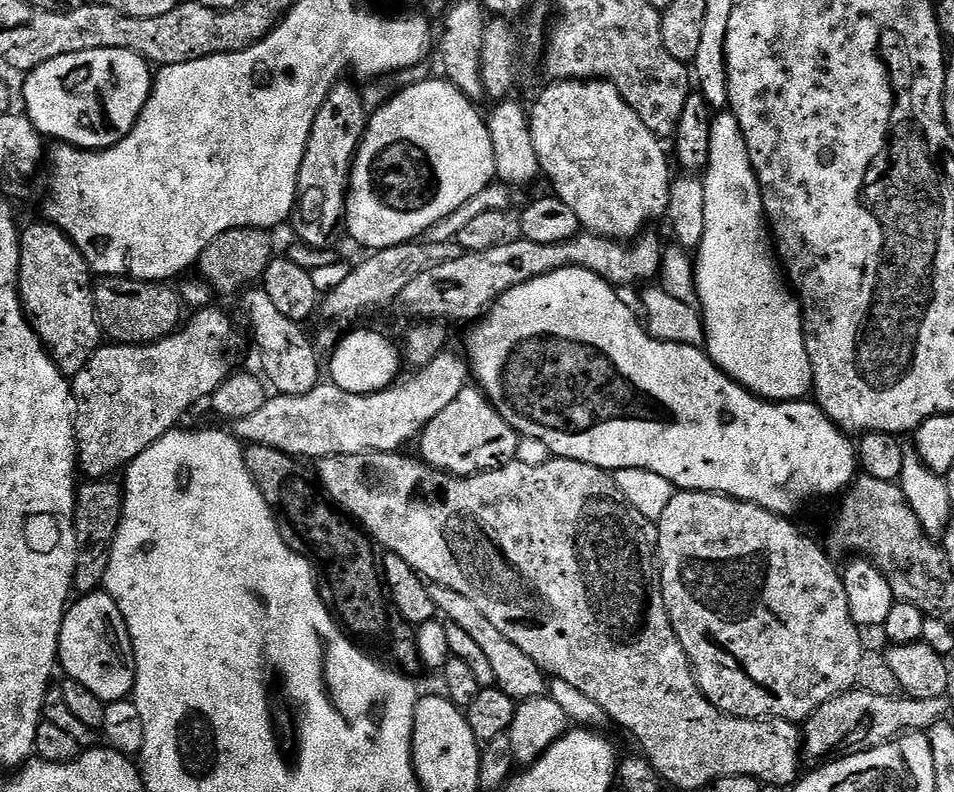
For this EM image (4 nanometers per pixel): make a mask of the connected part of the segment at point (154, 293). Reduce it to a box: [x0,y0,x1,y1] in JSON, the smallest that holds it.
[92,276,186,344]

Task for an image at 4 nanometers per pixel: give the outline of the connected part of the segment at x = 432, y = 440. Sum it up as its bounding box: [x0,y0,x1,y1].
[419,386,522,476]

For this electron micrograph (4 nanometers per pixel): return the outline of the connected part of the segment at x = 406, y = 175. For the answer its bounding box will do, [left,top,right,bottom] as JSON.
[344,78,496,250]

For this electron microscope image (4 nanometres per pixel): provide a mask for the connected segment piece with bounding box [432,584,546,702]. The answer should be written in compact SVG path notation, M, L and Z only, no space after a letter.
M441 584L432 588L432 597L437 609L447 619L458 622L458 626L462 626L462 630L466 630L466 634L474 638L475 644L482 646L482 651L485 652L486 659L490 661L490 667L494 670L496 687L510 694L510 698L517 702L545 695L545 672L526 654L522 654L522 650L518 650L518 646L514 646L514 642L510 642L510 638L506 638L506 634L502 634L502 630L498 630L498 626L494 626L490 618L486 618L486 614L478 610L478 606L474 606L474 602L470 602L470 598L465 598L463 594L458 594L458 590L450 590Z

